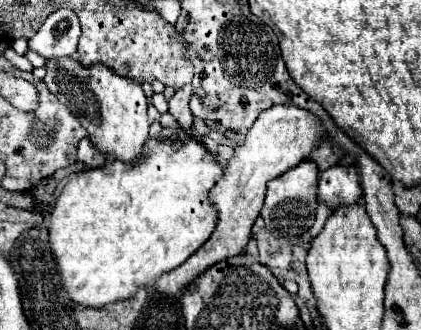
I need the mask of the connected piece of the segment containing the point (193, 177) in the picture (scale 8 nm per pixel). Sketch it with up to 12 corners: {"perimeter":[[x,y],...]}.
{"perimeter":[[162,129],[66,183],[50,249],[98,309],[184,263],[222,177]]}

